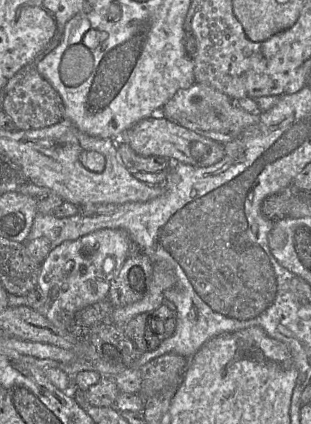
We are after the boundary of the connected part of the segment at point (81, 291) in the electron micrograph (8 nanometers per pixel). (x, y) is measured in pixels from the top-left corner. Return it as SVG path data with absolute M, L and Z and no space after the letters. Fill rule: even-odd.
M100 229L76 240L64 241L49 252L41 264L37 289L44 296L41 313L57 328L70 329L78 312L107 300L110 284L129 256L131 238L122 229ZM106 258L115 261L115 269L105 275L102 265Z

